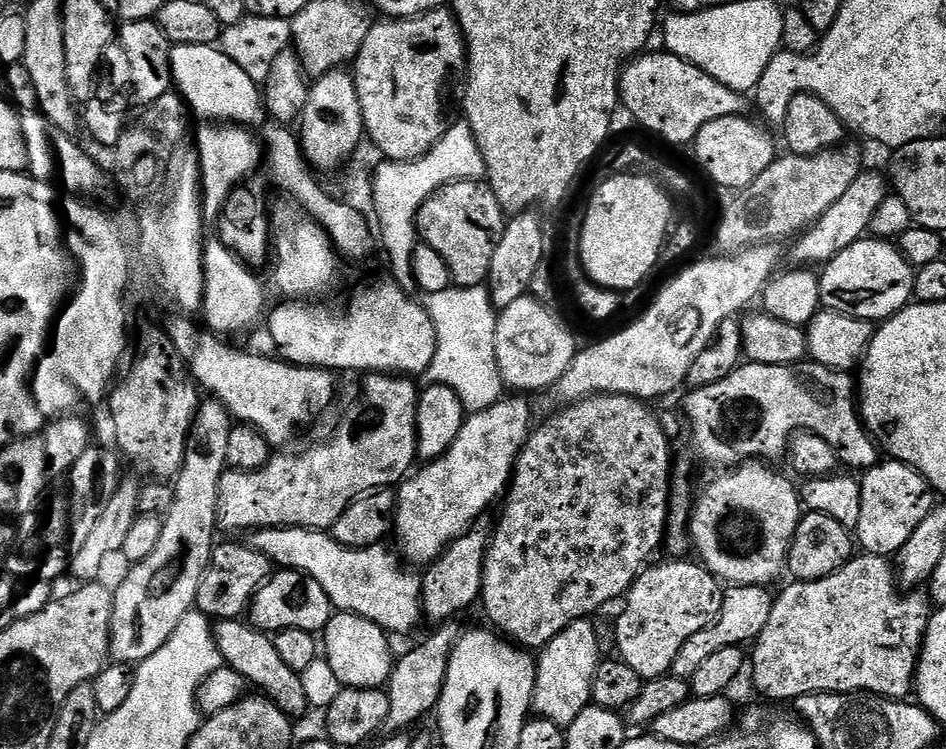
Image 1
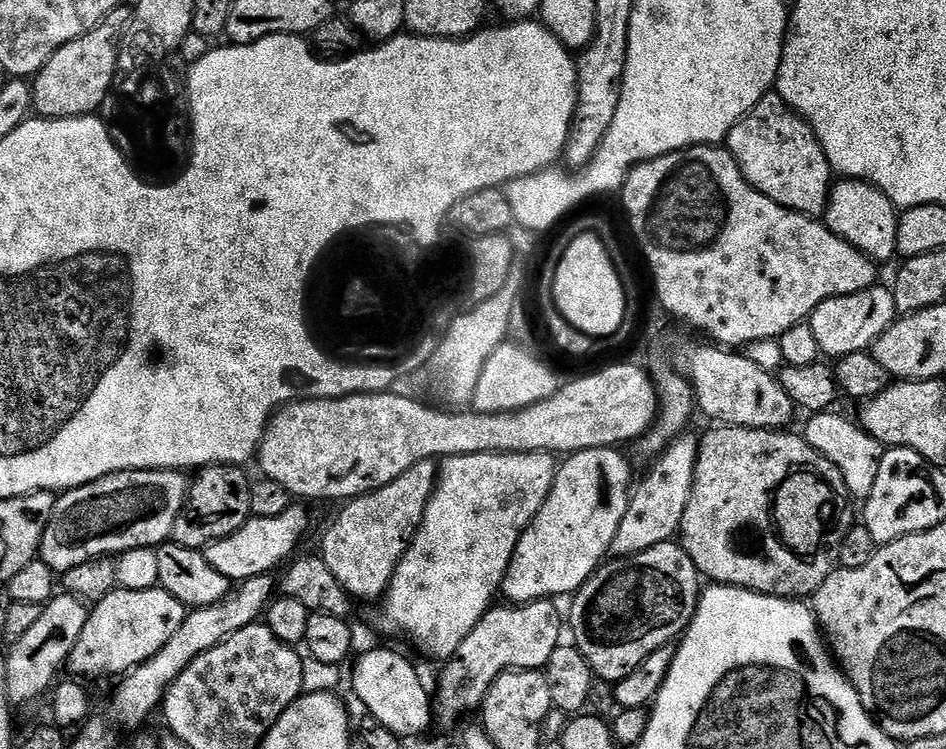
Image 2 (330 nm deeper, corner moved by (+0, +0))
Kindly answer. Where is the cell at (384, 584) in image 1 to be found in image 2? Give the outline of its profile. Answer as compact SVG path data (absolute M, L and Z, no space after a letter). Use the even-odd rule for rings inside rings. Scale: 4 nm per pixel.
M483 452L443 457L438 464L436 491L426 506L420 529L379 605L381 630L409 636L422 651L437 656L440 662L453 659L458 646L466 642L466 634L493 607L492 599L501 591L510 558L514 558L514 550L538 510L542 510L557 467L557 457L551 452Z

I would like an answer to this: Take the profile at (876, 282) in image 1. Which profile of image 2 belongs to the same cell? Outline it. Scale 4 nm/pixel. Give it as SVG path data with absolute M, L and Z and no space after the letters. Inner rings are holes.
M873 286L858 294L835 296L824 300L812 311L810 323L814 338L818 338L821 353L828 358L839 358L871 349L876 339L898 318L891 287Z

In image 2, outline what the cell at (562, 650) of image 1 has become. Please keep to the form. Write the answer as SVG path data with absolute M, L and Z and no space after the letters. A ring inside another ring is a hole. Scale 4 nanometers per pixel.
M685 430L651 461L652 469L641 480L639 477L628 497L626 515L618 525L618 534L614 534L613 557L637 556L642 550L650 550L650 546L669 543L679 533L682 514L686 514L686 506L690 502L699 449L700 436L692 430Z

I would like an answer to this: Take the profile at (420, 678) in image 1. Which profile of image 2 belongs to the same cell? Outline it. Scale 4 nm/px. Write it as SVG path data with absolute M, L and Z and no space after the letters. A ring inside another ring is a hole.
M616 448L573 452L556 469L550 494L522 534L504 575L502 596L512 604L571 597L605 563L634 487L632 468Z

